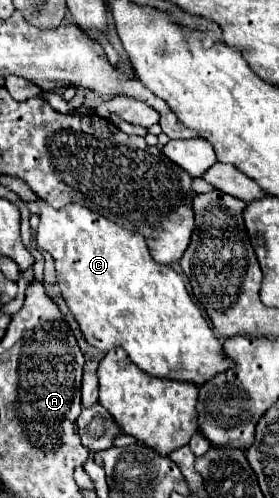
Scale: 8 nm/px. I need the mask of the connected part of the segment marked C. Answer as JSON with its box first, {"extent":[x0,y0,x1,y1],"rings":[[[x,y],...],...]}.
{"extent":[36,199,232,385],"rings":[[[38,199],[38,207],[40,225],[36,229],[36,245],[52,255],[62,297],[78,321],[80,331],[84,329],[84,337],[90,345],[104,353],[120,345],[142,371],[154,377],[192,381],[196,385],[202,385],[216,373],[232,367],[232,361],[222,353],[222,345],[210,329],[203,308],[190,297],[184,279],[170,265],[158,265],[152,259],[140,233],[126,231],[78,203],[54,209]]]}

